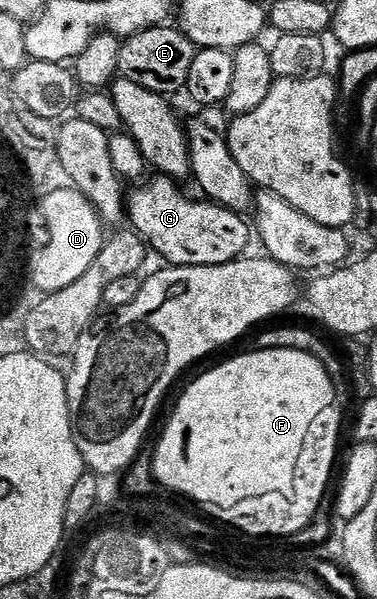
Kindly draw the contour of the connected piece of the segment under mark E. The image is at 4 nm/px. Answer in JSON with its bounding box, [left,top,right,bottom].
[117,24,196,95]

